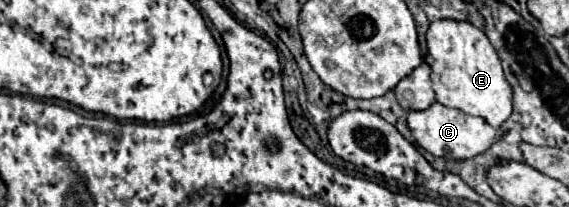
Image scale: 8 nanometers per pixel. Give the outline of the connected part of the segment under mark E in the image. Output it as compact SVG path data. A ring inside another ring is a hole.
M457 20L433 22L427 30L427 48L437 102L471 116L479 116L495 128L499 128L511 116L511 86L503 76L501 60L495 48L479 28L475 28L471 22Z

